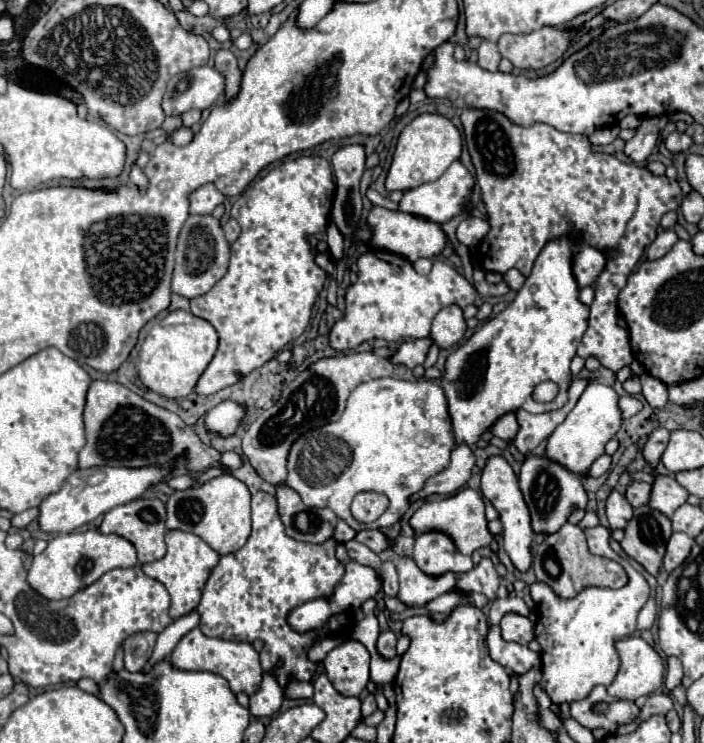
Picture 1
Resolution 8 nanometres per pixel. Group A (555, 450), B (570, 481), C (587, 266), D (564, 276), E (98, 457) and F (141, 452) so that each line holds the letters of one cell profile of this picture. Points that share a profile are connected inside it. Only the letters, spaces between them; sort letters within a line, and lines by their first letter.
A
B
C
D
E F

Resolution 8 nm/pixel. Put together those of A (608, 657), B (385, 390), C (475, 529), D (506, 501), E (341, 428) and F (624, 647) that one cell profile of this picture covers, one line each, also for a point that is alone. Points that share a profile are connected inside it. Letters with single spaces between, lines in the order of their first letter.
A
B E
C
D
F

